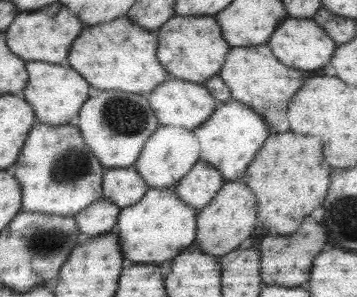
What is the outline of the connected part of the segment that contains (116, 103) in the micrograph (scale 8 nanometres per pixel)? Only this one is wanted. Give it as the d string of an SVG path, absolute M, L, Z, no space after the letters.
M94 90L80 108L75 124L90 152L107 170L132 167L146 140L161 125L146 96L118 90Z

